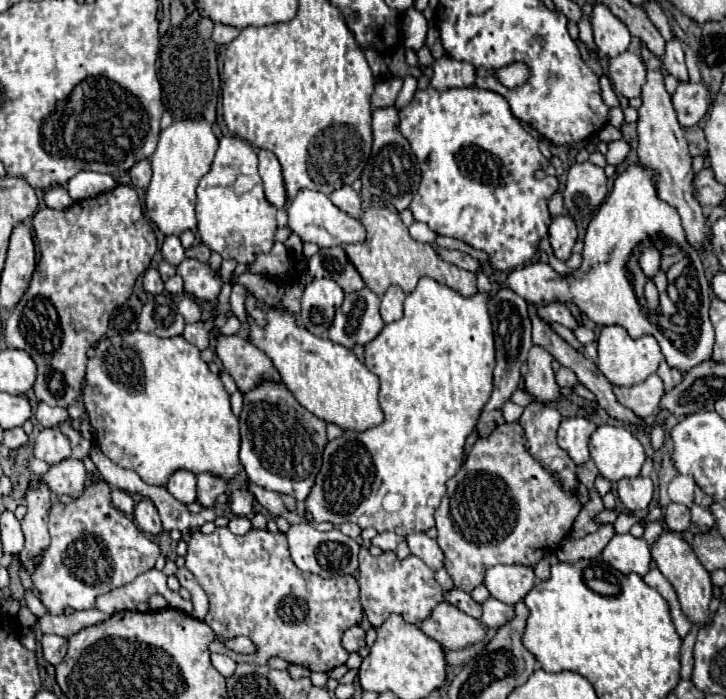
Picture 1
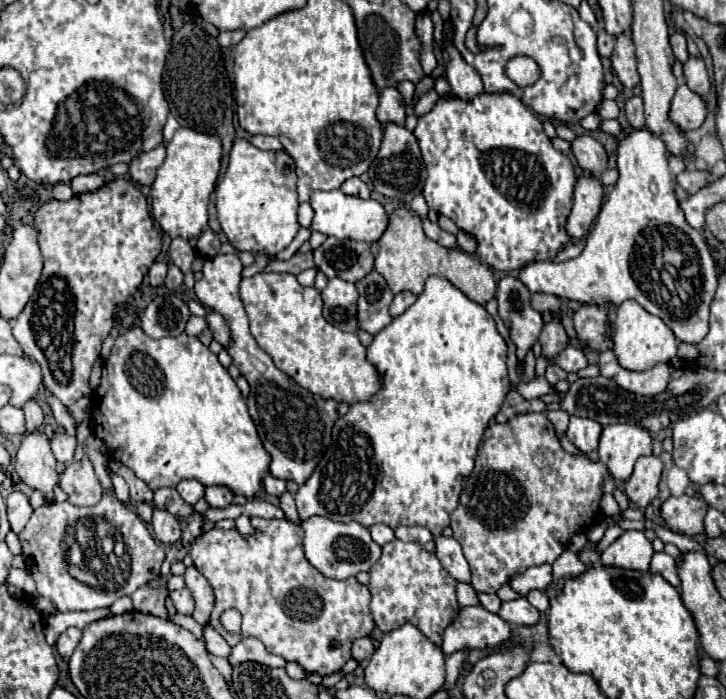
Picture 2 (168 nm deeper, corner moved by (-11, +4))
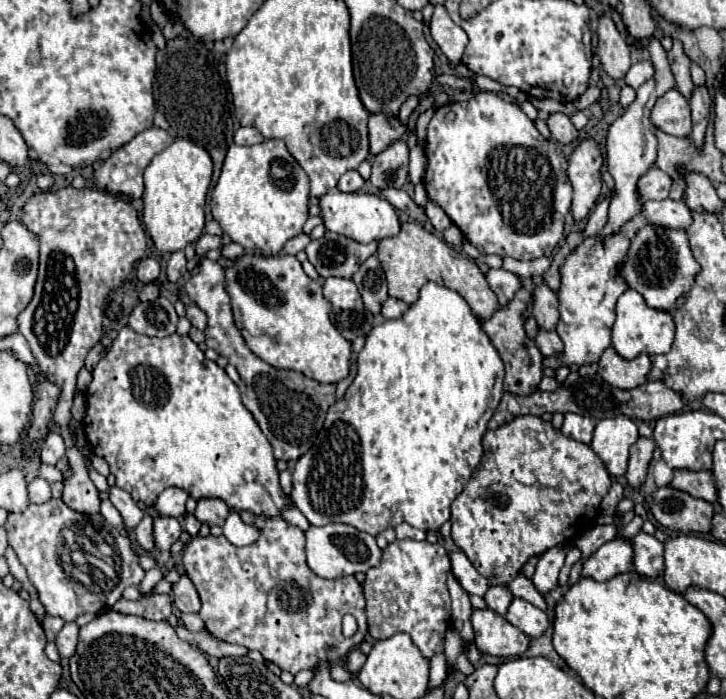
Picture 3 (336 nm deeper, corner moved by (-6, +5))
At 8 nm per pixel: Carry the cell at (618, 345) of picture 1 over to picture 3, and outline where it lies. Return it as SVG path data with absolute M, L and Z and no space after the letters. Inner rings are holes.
M627 289L619 301L617 301L617 321L613 325L613 333L611 333L611 341L615 351L623 357L623 359L635 359L641 353L647 355L659 355L659 353L667 353L671 351L671 343L673 343L673 335L675 335L675 323L673 323L673 315L657 311L647 307L645 299L633 291Z

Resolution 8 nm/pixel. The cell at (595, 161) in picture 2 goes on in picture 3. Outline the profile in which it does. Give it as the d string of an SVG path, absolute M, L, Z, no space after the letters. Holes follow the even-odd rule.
M553 113L549 119L547 119L547 125L551 129L551 137L559 143L573 143L577 139L581 139L581 133L575 129L575 125L571 123L571 119L563 113Z

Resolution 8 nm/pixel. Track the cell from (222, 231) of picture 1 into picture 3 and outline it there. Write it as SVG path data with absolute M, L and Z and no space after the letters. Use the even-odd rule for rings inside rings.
M267 139L251 147L231 145L221 177L211 193L213 219L221 225L223 233L247 251L261 251L263 255L275 255L289 239L301 233L309 217L307 203L307 173L289 155L281 139Z

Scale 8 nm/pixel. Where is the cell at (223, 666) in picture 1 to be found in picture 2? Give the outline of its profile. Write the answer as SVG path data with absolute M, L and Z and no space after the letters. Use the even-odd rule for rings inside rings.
M204 624L204 640L206 640L208 652L214 654L214 656L226 658L226 656L230 654L230 650L232 650L232 648L228 646L228 642L226 642L210 624Z

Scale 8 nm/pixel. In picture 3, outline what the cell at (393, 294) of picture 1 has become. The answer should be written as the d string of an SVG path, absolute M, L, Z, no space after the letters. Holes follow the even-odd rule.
M389 297L389 299L383 303L381 315L383 315L383 319L397 319L397 317L401 317L407 309L409 309L409 305L407 305L405 301L395 299L395 297Z

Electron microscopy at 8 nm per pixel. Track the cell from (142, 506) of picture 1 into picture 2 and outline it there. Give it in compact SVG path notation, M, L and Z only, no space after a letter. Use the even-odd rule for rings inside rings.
M154 508L152 528L154 528L156 540L160 540L162 544L174 544L180 540L180 534L182 534L180 522L176 520L176 516L172 516L166 510L158 510L158 508Z

